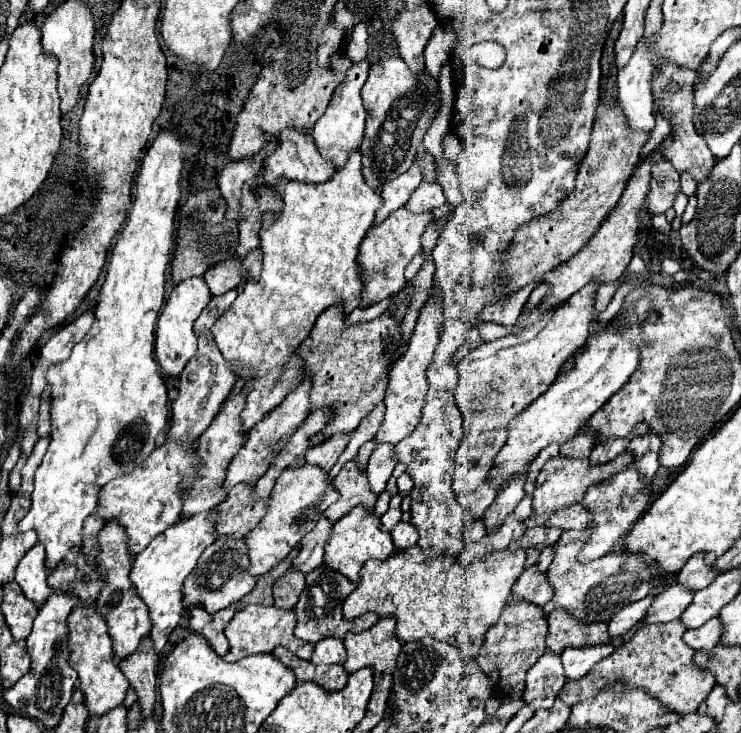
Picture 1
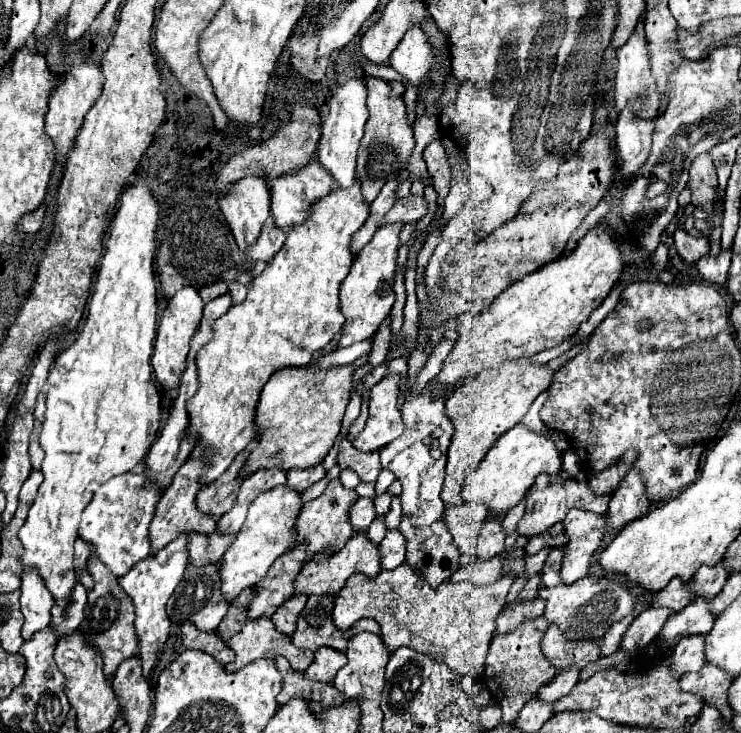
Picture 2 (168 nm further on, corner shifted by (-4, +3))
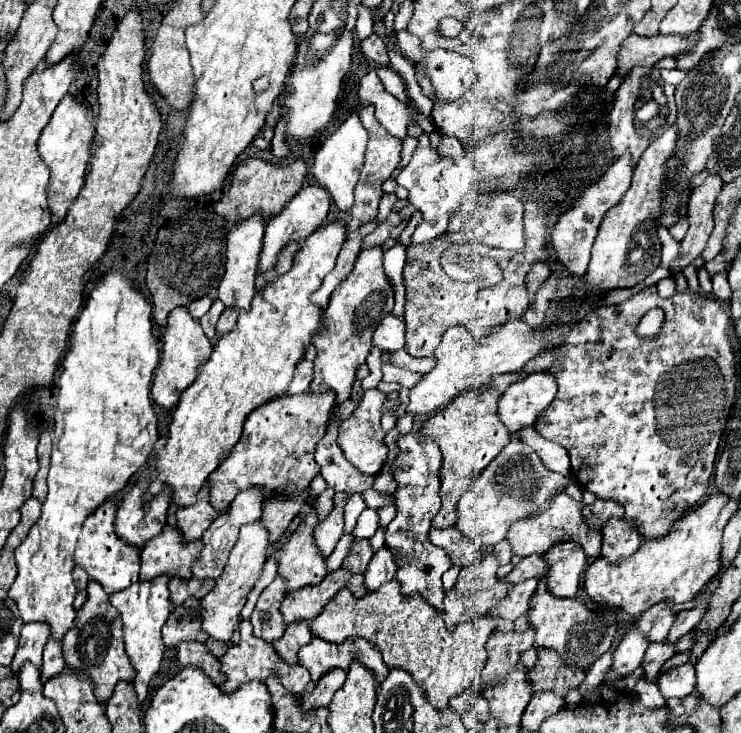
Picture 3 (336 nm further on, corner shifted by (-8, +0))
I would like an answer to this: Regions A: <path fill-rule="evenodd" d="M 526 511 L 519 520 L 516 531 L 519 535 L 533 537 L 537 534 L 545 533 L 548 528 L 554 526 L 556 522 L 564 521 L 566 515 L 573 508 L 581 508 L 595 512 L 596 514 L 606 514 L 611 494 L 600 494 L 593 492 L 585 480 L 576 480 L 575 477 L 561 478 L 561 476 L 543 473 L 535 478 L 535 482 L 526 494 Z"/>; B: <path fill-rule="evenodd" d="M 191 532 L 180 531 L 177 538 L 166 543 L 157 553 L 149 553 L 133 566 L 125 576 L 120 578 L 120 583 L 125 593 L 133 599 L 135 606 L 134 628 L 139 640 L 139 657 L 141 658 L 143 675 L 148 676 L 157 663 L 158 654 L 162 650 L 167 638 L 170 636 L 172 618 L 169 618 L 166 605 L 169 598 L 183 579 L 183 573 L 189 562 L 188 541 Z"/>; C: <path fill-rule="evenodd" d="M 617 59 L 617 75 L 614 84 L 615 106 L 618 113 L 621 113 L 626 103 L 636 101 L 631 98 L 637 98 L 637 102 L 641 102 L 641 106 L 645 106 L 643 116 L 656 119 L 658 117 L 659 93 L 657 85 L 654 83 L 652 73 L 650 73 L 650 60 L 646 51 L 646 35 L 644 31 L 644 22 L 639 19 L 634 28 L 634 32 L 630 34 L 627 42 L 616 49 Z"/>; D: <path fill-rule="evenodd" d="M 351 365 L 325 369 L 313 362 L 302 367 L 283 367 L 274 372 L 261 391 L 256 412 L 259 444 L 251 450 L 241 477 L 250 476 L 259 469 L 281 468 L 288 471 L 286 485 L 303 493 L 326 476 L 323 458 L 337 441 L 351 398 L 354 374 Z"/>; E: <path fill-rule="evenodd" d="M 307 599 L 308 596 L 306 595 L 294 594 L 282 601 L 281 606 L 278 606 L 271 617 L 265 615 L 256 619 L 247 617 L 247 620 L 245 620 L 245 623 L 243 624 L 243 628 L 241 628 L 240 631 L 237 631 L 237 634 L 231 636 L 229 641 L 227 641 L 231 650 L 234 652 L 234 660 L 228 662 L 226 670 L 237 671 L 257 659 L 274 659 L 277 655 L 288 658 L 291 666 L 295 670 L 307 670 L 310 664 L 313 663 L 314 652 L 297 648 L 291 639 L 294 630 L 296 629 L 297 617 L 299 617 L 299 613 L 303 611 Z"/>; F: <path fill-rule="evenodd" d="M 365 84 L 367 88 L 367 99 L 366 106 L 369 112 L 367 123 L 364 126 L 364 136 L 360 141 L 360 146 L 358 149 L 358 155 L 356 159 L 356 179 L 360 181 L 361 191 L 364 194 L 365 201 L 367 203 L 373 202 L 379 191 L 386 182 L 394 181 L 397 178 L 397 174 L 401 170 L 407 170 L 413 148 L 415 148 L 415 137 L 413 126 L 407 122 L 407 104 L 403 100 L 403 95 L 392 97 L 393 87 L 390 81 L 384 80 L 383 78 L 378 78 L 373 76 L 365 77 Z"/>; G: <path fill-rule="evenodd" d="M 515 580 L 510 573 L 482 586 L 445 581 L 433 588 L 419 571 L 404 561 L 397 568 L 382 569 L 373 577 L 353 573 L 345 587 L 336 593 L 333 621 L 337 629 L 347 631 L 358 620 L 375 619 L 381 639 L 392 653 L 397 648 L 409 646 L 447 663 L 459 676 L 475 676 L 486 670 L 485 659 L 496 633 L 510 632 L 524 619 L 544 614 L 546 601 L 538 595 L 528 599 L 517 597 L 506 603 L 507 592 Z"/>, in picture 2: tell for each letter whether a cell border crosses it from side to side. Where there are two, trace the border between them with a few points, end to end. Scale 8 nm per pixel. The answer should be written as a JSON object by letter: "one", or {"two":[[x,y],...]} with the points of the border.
{"A":"one","B":"one","C":"one","D":{"two":[[322,462],[309,467],[292,467],[288,471]]},"E":{"two":[[271,617],[272,623],[290,638]]},"F":"one","G":{"two":[[506,603],[496,616],[496,632]]}}

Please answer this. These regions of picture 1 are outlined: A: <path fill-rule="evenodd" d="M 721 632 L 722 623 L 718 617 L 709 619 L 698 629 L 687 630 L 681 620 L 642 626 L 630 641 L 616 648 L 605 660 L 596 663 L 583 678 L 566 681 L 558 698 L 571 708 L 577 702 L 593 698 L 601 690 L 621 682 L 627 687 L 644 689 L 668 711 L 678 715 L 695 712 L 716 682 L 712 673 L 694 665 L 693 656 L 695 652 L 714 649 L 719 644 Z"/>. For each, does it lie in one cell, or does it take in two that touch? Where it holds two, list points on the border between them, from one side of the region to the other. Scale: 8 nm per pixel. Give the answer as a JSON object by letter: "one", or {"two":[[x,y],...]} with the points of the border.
{"A":{"two":[[688,630],[682,635],[682,640],[695,651]]}}

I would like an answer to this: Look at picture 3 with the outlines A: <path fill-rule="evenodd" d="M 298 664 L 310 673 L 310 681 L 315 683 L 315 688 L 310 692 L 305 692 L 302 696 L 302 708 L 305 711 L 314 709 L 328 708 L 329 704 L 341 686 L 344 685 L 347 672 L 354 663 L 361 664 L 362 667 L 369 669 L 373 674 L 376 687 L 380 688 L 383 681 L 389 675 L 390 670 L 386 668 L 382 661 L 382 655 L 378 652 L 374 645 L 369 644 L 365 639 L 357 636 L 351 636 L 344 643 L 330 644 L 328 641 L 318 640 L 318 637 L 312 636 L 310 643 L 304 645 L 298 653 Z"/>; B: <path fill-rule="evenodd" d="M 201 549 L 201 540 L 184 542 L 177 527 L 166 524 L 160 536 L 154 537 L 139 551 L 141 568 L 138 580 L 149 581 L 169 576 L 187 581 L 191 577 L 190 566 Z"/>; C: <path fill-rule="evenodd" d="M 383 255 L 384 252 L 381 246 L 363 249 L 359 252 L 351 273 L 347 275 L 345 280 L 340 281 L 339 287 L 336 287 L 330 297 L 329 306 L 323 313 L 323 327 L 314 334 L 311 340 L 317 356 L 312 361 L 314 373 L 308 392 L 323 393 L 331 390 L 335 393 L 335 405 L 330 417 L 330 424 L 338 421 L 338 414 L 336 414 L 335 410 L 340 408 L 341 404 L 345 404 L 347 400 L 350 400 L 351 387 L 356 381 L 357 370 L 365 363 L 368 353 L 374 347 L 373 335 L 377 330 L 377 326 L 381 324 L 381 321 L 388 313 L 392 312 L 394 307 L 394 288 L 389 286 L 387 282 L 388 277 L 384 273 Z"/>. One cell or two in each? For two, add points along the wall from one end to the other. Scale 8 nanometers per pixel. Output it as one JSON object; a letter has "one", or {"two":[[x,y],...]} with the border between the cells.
{"A":{"two":[[346,672],[334,668],[322,675],[316,683]]},"B":"one","C":"one"}

